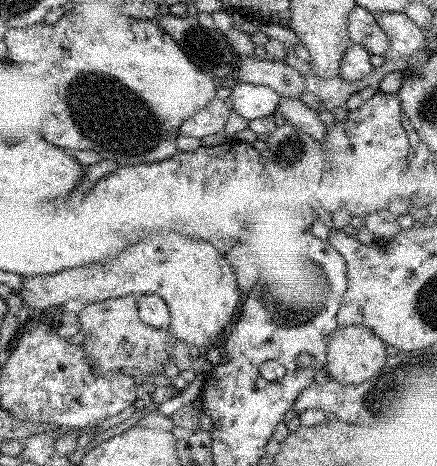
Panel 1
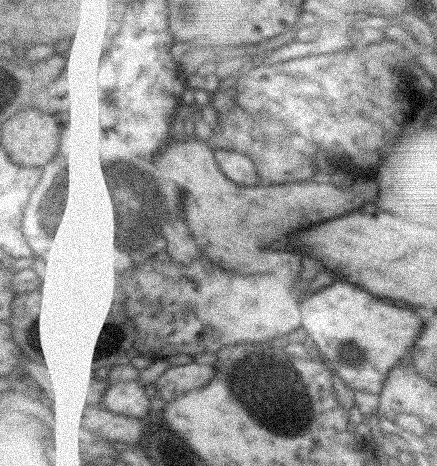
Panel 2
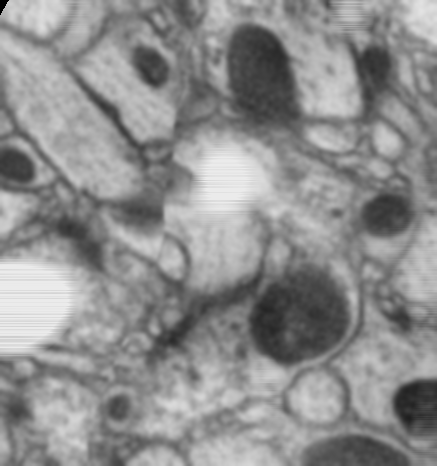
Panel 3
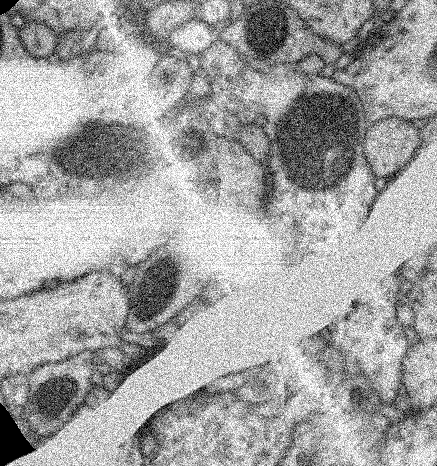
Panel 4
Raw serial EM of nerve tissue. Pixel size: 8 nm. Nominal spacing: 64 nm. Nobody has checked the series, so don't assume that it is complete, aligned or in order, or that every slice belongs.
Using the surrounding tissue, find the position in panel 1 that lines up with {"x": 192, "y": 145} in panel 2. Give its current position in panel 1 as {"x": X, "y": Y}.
{"x": 191, "y": 331}

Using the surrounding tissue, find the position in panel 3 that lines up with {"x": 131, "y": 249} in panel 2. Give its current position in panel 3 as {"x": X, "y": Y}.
{"x": 322, "y": 280}

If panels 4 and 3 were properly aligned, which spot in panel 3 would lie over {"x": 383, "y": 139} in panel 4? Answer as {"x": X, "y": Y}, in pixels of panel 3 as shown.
{"x": 320, "y": 385}

